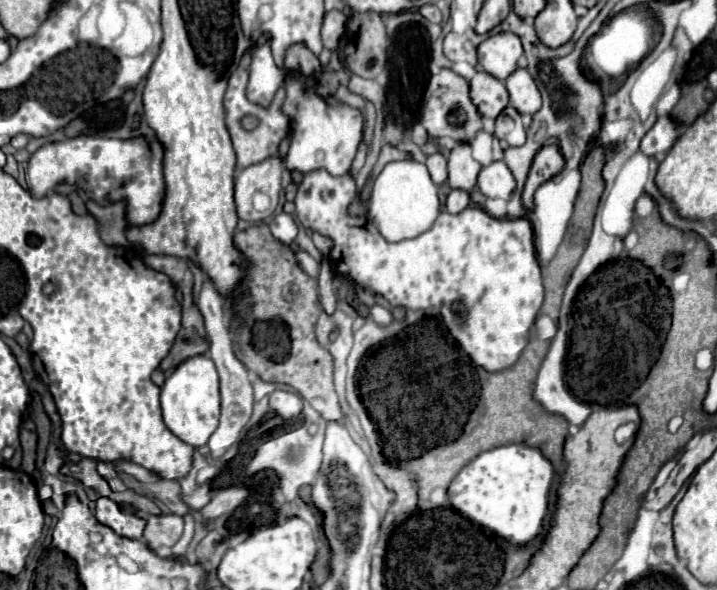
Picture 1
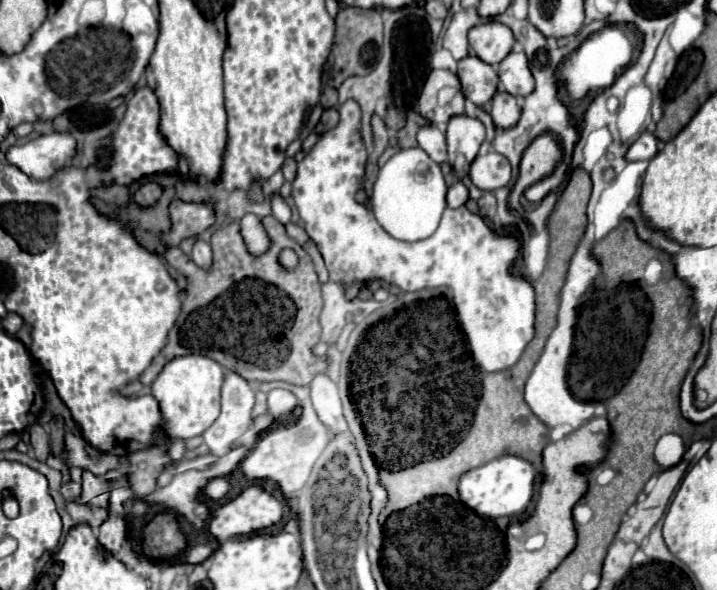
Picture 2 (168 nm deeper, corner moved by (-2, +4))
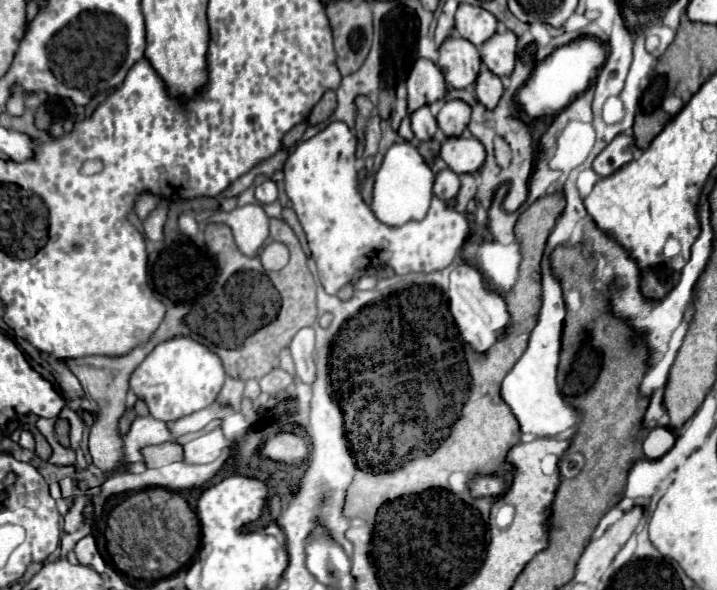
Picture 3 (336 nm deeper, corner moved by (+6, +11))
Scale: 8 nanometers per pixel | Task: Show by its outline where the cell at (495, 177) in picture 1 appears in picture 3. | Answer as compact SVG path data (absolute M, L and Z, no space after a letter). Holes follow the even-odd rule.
M446 138L440 148L440 158L456 174L476 174L484 166L486 148L476 138Z

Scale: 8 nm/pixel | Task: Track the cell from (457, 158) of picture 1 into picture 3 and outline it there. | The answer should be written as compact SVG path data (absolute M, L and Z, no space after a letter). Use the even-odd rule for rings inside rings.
M448 100L438 112L436 120L444 136L462 136L470 124L470 106L462 100Z

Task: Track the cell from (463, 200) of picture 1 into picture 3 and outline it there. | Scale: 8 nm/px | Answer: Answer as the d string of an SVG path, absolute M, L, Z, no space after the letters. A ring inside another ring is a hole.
M450 168L442 170L442 172L436 176L436 180L434 180L434 194L436 194L438 198L442 198L442 200L448 202L448 200L456 198L458 190L460 190L458 174L454 174Z

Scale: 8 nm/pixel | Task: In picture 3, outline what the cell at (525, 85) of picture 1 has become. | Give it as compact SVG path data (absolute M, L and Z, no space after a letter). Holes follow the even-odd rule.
M506 30L504 34L492 36L480 46L480 56L484 66L496 76L510 76L516 62L516 36Z

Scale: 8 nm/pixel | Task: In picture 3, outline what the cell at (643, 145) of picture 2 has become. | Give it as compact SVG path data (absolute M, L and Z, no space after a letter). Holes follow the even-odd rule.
M618 134L594 160L592 168L600 176L610 176L624 164L628 164L634 158L636 152L636 142L630 134Z

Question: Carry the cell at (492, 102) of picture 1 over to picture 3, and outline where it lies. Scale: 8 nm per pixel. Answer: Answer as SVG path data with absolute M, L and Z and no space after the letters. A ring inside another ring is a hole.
M448 38L440 48L440 70L452 88L468 88L480 74L480 54L474 44L464 38Z

